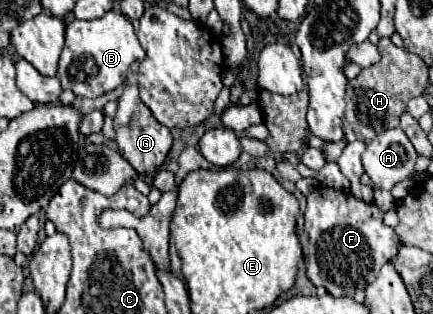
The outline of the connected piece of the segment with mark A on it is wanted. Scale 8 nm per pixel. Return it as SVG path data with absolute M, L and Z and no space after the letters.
M392 128L376 136L366 146L362 164L374 188L390 190L400 180L410 178L416 158L412 142L400 128Z

